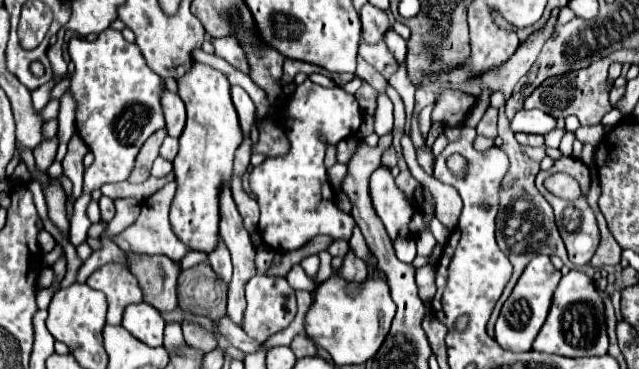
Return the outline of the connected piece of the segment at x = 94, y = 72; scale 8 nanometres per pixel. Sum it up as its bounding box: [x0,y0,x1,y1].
[67,28,165,248]

